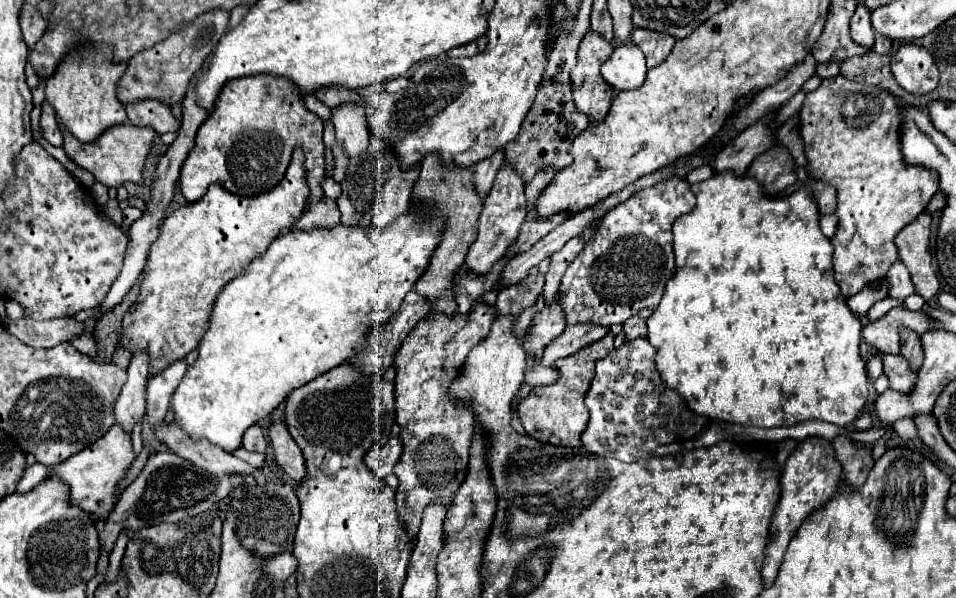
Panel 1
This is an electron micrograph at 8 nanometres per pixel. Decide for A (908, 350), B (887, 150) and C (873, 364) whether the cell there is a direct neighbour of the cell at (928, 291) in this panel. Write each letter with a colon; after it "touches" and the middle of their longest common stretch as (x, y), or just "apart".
A: apart
B: touches (898, 233)
C: apart

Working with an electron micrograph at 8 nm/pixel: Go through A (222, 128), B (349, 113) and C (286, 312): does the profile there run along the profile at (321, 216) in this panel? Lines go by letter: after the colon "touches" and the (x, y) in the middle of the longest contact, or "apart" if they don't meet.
A: touches (314, 205)
B: apart
C: touches (313, 228)

